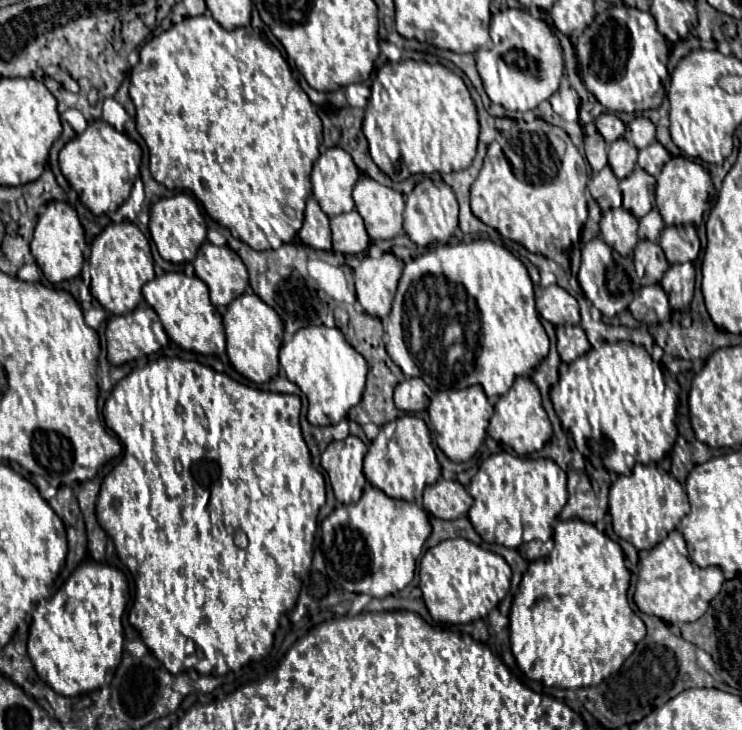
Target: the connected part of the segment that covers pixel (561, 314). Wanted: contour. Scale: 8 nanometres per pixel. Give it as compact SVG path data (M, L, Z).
M551 285L539 293L537 311L553 325L577 325L581 319L577 301L559 285Z

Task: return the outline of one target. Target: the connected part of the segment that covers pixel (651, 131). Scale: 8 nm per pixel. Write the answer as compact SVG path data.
M637 117L627 125L625 139L637 149L643 149L655 139L655 125L647 117Z

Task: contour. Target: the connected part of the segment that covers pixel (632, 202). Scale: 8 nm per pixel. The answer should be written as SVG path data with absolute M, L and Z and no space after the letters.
M635 169L629 177L621 181L623 207L635 217L643 217L653 209L655 203L655 177L643 169Z

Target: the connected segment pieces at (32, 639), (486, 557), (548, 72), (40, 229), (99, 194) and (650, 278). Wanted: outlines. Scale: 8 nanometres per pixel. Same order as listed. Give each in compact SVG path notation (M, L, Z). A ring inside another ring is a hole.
M83 563L79 565L69 581L65 583L57 593L53 593L49 600L41 600L32 613L27 640L27 653L37 675L59 695L73 697L85 691L101 689L107 685L107 673L115 669L121 661L123 653L123 627L121 617L126 610L129 601L129 587L125 575L115 569L101 563Z
M447 539L431 547L419 569L419 589L433 621L437 623L469 623L485 617L509 591L511 569L503 557L467 541Z
M517 9L501 11L491 19L491 39L495 47L478 49L475 54L484 89L493 103L503 105L507 111L529 111L559 89L559 79L563 77L563 49L555 33L541 19ZM505 53L517 53L517 57L525 57L527 61L535 59L535 69L531 71L509 65L509 61L505 61Z
M51 201L45 207L45 213L39 215L35 235L31 241L31 253L37 261L37 265L41 267L43 275L51 283L59 283L59 281L77 277L85 263L85 247L87 247L85 233L83 233L83 227L79 223L75 209L65 201Z
M105 121L89 123L87 131L71 139L59 153L59 167L71 187L77 191L83 205L93 215L115 211L129 199L135 177L139 175L142 151L125 133L115 131Z
M639 241L633 251L633 261L637 275L641 279L641 285L655 285L661 281L665 269L669 263L665 261L665 255L661 253L661 247L653 241Z

